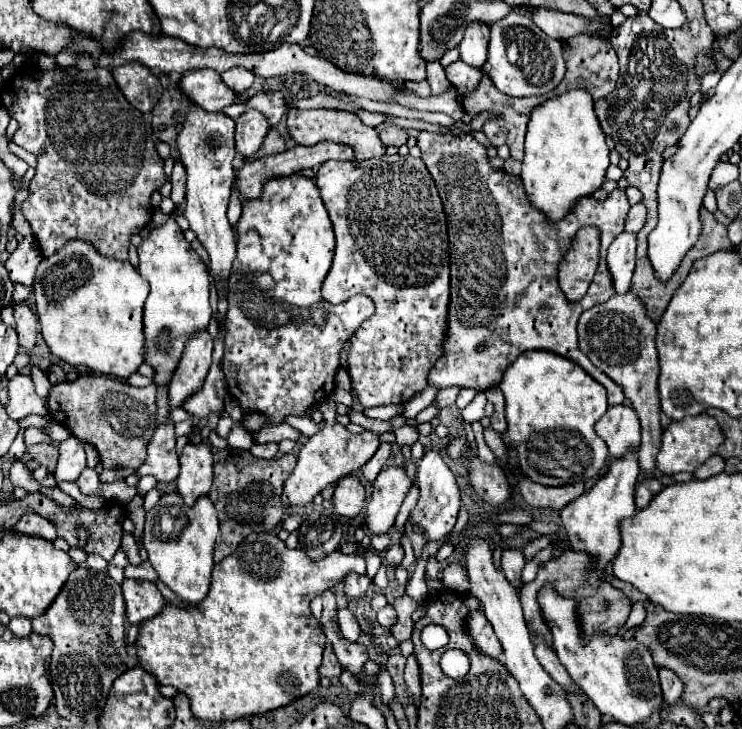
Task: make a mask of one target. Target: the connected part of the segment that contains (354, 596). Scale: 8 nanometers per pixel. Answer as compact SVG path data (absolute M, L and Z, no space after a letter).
M356 572L346 574L344 590L346 590L348 600L360 600L362 596L366 596L366 590L368 590L370 582L372 580L368 576L364 576L364 574L356 574Z

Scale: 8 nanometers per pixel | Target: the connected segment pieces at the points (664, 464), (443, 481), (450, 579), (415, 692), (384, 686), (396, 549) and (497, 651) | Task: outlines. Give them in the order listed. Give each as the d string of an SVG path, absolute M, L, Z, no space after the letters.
M698 414L692 418L682 418L678 422L670 422L662 434L662 446L658 452L656 468L668 476L678 472L694 472L702 466L710 456L716 454L720 442L724 442L724 434L716 424L716 418L708 414Z
M428 450L424 454L424 458L418 462L416 482L420 488L420 500L418 506L412 510L410 518L414 524L424 528L428 540L440 540L454 528L460 510L460 490L456 486L456 478L452 470L446 466L446 462L442 462L440 450Z
M451 563L442 570L442 584L446 588L456 588L458 586L460 592L468 592L468 588L470 588L468 574L458 563Z
M408 656L406 670L404 670L404 680L406 680L408 690L412 692L414 702L418 704L420 702L420 674L418 674L418 662L416 662L414 656Z
M382 670L382 674L378 676L378 682L380 682L380 692L382 692L382 700L384 704L388 704L392 698L394 698L394 686L392 686L392 678L386 670Z
M394 544L386 550L386 560L388 560L390 566L400 566L402 558L404 558L404 550L402 550L400 544Z
M476 610L468 614L468 632L472 634L472 640L476 642L476 646L480 646L480 650L484 650L484 654L492 656L492 658L500 658L502 654L502 646L490 626L490 622L486 620L484 612Z

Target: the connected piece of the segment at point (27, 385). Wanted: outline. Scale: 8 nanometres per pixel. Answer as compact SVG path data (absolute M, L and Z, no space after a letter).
M16 374L10 380L6 412L14 420L20 420L28 414L48 414L48 410L44 410L44 398L40 398L34 392L34 384L30 376Z

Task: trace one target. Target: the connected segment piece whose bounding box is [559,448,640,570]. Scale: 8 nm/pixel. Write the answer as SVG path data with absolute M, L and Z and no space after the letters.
M632 448L624 456L612 460L608 472L598 478L598 482L588 492L584 492L580 498L559 511L572 550L584 550L592 554L598 560L598 570L604 570L606 562L612 560L620 550L620 524L636 514L634 488L638 482L638 474L638 448Z

